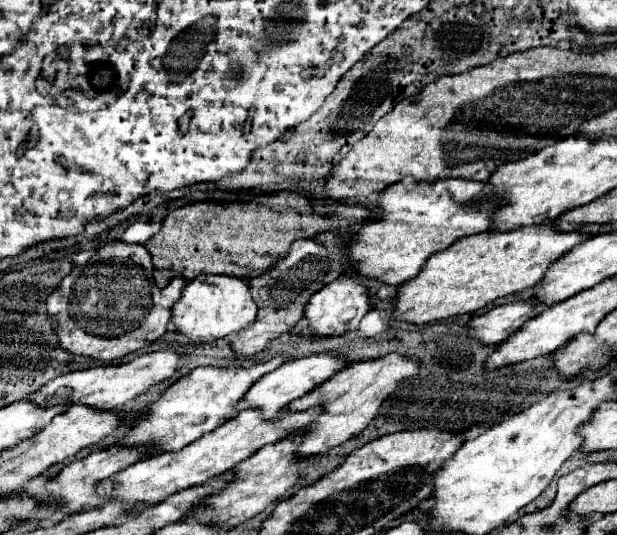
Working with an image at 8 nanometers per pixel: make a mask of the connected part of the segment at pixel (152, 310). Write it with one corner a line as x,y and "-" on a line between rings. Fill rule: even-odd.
121,241
105,243
85,265
73,267
73,271
47,297
47,311
61,347
75,355
87,355
91,359
101,361
115,361
159,339
167,331
173,305
181,299
185,277
177,275
167,287
157,287
153,281
153,271
155,269
151,263
151,255
143,245
125,245

